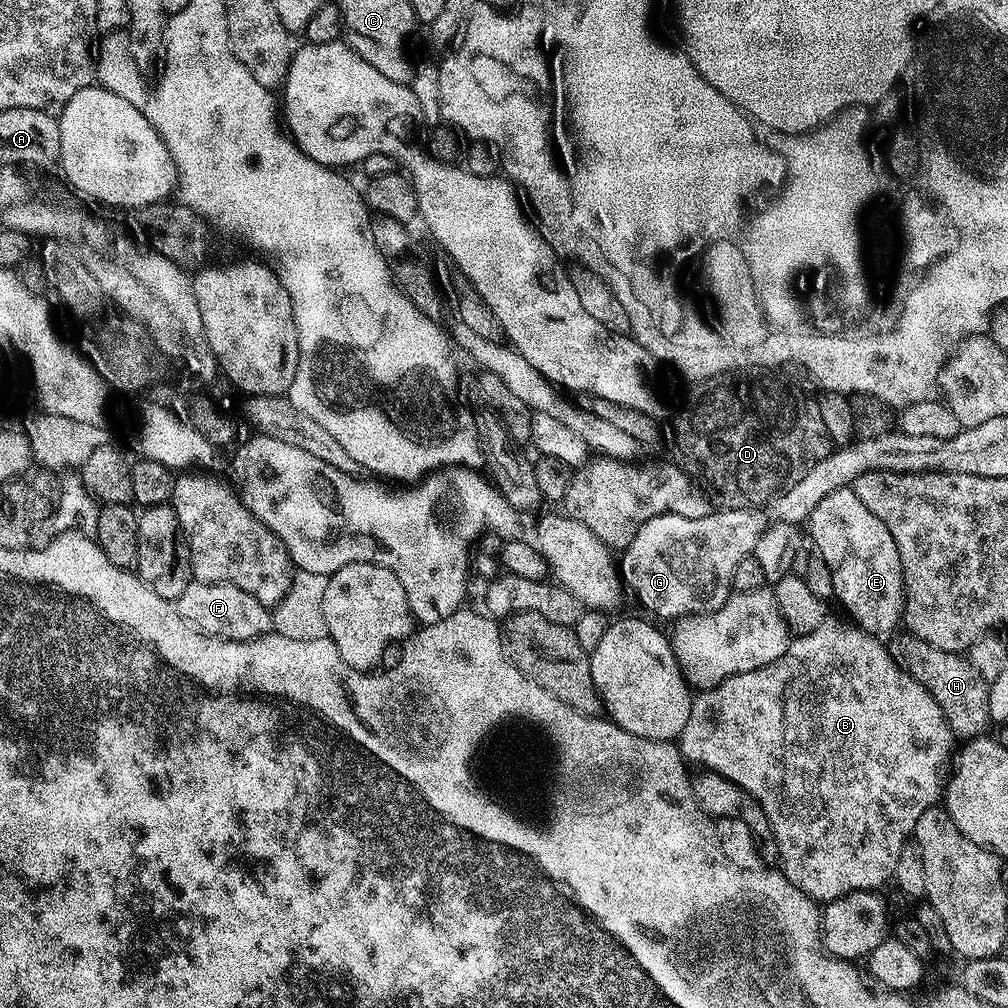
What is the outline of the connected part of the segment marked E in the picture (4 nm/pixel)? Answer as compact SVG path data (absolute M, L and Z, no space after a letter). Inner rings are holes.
M846 487L834 494L826 494L826 498L822 498L818 506L814 506L806 521L806 532L807 528L812 535L811 547L828 563L829 569L834 573L832 591L835 599L840 599L841 606L849 612L847 615L862 631L871 636L891 637L901 627L904 618L904 567L890 530L882 526L882 518L874 518L874 514L870 514L866 506L862 506L862 498L854 495L851 487Z

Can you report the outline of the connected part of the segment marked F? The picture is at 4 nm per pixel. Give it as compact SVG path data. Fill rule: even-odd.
M193 579L175 600L176 612L187 624L218 640L257 640L272 632L273 609L258 602L254 594L238 590L232 584L211 584Z

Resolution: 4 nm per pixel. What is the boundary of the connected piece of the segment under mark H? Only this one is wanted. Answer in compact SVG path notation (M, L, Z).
M907 630L893 635L887 641L886 647L894 662L898 662L900 668L905 668L930 693L934 702L938 702L948 727L957 737L975 738L989 731L987 729L991 721L989 683L975 669L967 655L938 650L938 646L922 642L922 638L913 636Z

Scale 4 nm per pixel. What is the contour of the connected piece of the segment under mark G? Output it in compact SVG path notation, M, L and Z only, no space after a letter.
M725 508L723 510L713 510L709 516L703 516L702 518L682 518L678 514L670 514L669 512L665 515L659 515L658 518L652 518L639 528L638 534L635 535L621 553L621 581L625 587L627 585L634 592L639 602L650 612L648 614L653 617L658 616L668 619L669 622L675 622L683 616L705 616L708 612L717 612L733 593L732 579L734 578L734 570L738 567L738 562L742 562L742 558L755 553L758 546L758 538L762 538L764 532L769 528L770 520L764 517L764 514L763 511L755 508Z

